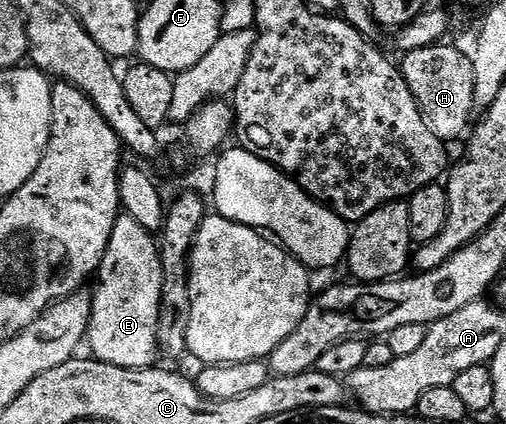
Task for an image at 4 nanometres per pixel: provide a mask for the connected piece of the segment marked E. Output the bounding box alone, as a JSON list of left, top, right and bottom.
[88,215,162,368]

